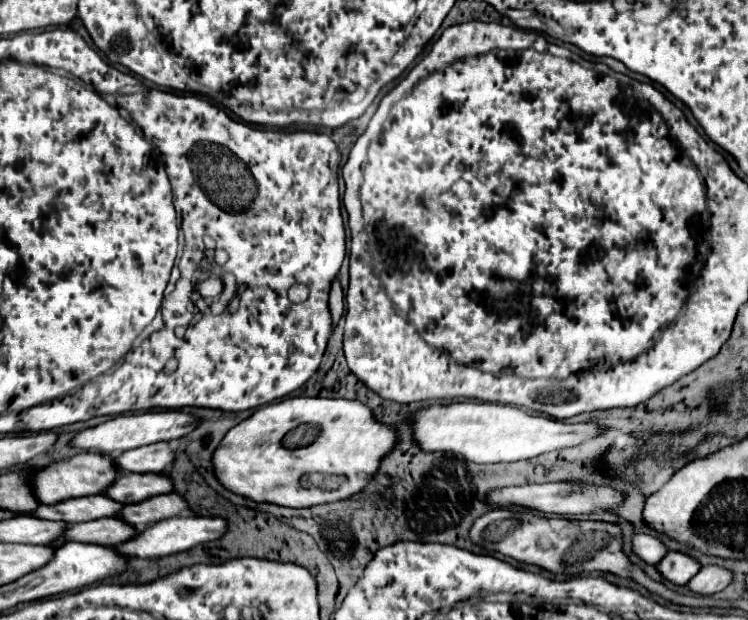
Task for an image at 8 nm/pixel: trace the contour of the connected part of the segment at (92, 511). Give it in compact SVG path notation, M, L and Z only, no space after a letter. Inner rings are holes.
M104 493L90 495L90 497L78 497L78 499L66 499L56 505L42 505L32 515L38 519L52 519L52 521L64 521L68 525L80 523L80 521L94 521L102 517L116 515L122 509L120 503L112 501Z

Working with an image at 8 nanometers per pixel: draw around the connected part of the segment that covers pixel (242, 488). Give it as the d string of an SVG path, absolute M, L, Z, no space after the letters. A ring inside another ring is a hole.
M290 397L260 407L254 415L232 427L212 453L212 467L220 485L236 495L292 509L312 507L348 499L362 491L394 443L396 431L378 423L360 401ZM302 421L314 421L320 435L306 447L286 449L282 437L302 425Z

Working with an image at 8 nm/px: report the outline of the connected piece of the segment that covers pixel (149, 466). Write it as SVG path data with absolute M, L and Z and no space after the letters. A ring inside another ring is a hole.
M168 443L138 447L114 457L116 469L128 473L162 473L170 469L172 461L174 461L174 449Z

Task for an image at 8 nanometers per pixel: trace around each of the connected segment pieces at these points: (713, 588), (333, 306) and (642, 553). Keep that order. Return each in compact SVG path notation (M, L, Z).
M704 567L688 581L688 589L698 595L714 595L722 591L730 583L730 579L730 571L722 567Z
M336 279L336 281L332 283L332 291L330 291L330 315L332 315L332 323L334 323L334 327L338 325L342 313L344 313L344 295L342 295L340 281Z
M646 533L634 535L634 539L632 539L632 551L634 551L636 557L640 557L648 565L656 565L666 555L664 545L656 537L646 535Z

